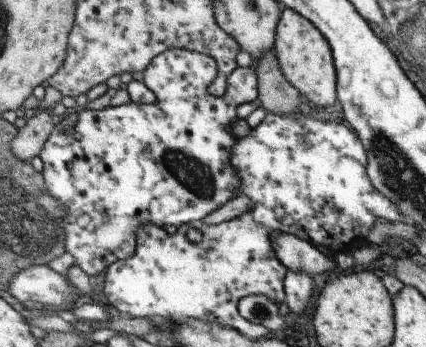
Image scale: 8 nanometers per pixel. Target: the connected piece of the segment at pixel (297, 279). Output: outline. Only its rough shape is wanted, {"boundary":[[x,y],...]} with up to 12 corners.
{"boundary":[[301,271],[283,279],[288,311],[300,315],[311,300],[313,281]]}

